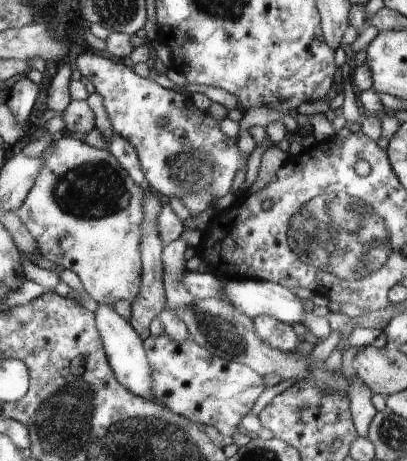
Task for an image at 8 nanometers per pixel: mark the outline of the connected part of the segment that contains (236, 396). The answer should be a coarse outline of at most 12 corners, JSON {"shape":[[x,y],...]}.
{"shape":[[190,335],[143,344],[153,399],[238,433],[266,389]]}

